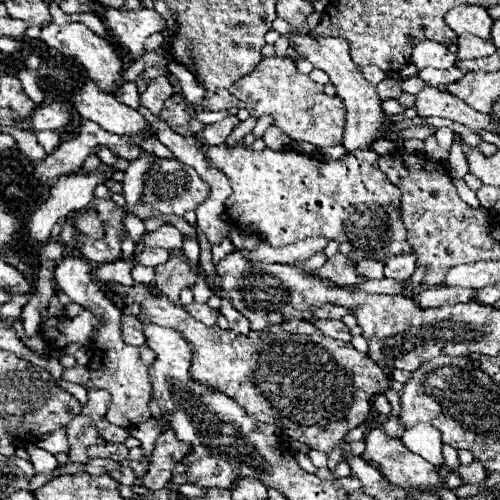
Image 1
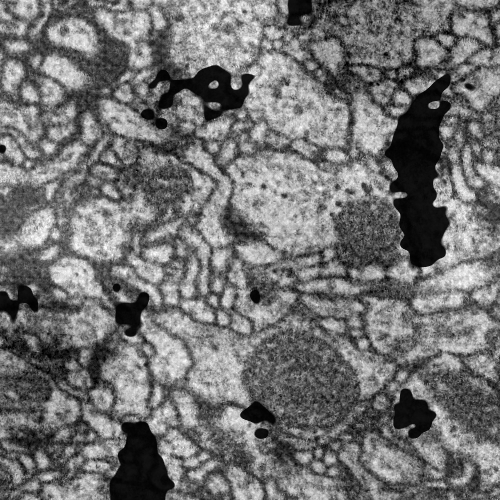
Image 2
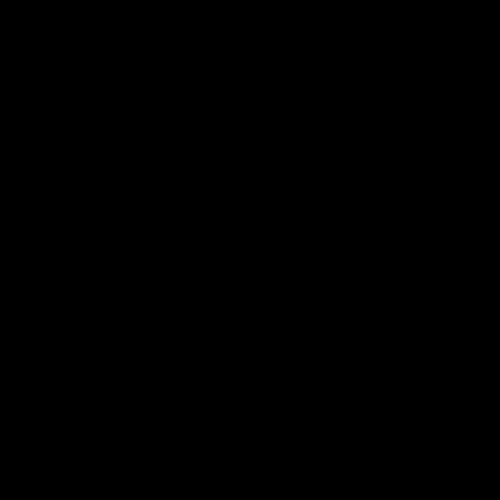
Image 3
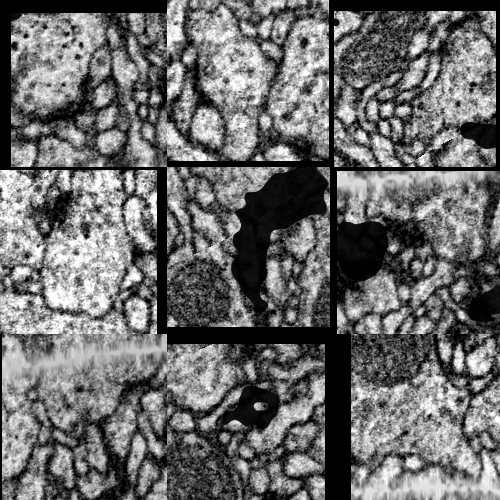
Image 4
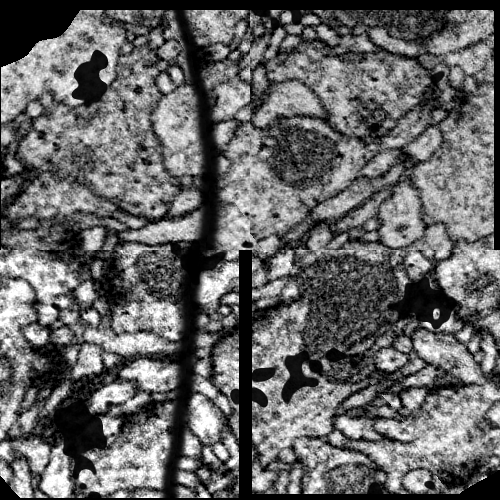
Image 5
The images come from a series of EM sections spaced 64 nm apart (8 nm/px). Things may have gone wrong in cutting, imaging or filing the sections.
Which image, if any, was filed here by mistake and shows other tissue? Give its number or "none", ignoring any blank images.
none

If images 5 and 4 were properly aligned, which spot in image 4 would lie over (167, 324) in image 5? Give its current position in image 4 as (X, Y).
(463, 201)

